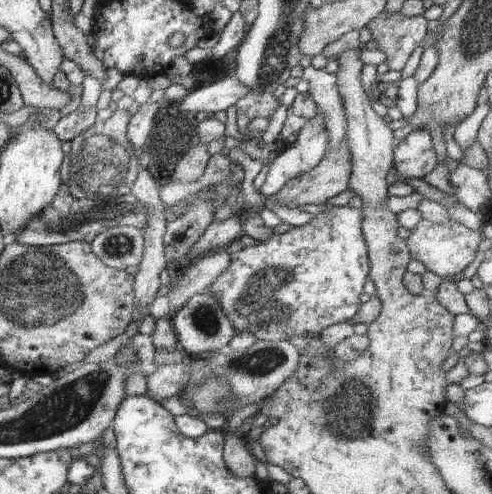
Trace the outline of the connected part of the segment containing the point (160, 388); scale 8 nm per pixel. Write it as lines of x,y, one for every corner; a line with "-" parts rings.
182,360
178,364
164,364
158,369
146,376
146,385
148,396
157,402
163,398
171,398
179,391
183,390
186,382
189,380
188,362

